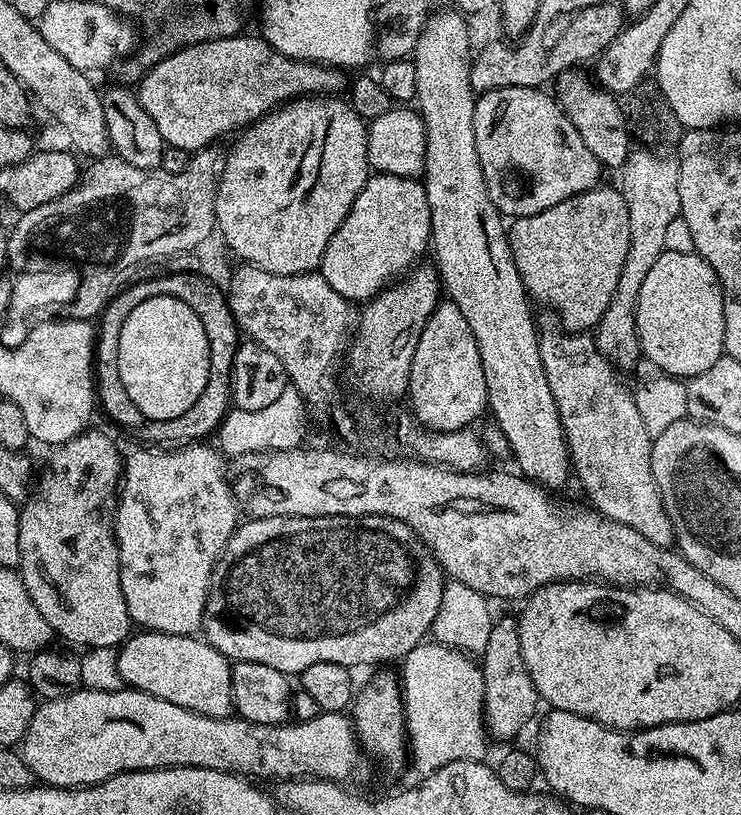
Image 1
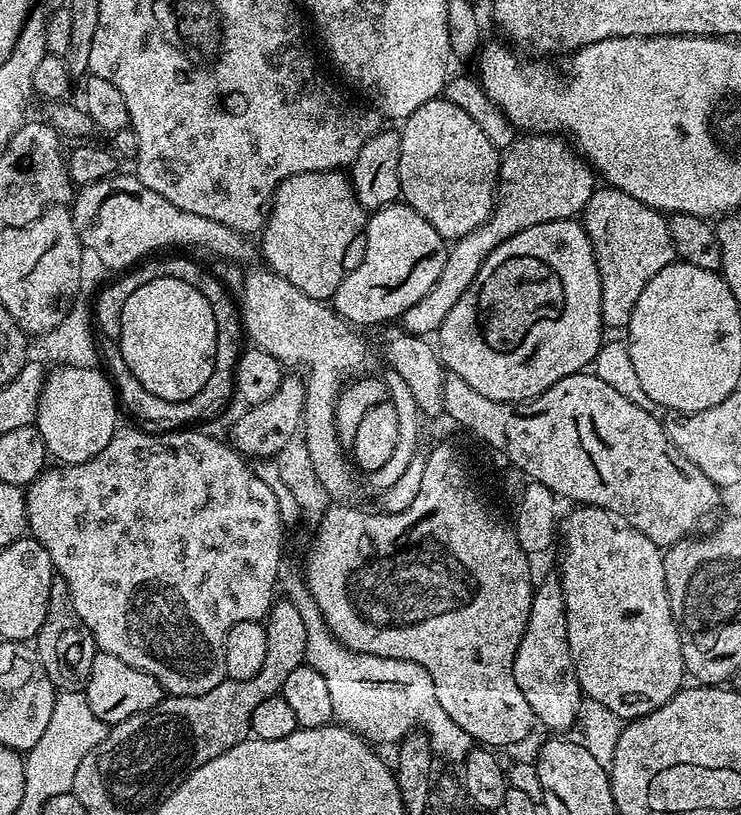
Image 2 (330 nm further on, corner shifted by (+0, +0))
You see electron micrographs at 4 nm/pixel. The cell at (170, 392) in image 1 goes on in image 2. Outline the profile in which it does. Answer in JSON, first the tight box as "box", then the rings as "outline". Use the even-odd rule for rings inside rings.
{"box":[118,278,214,401],"outline":[[[155,278],[127,298],[118,343],[130,372],[151,394],[172,401],[192,398],[214,370],[214,310],[186,282],[178,278]]]}

